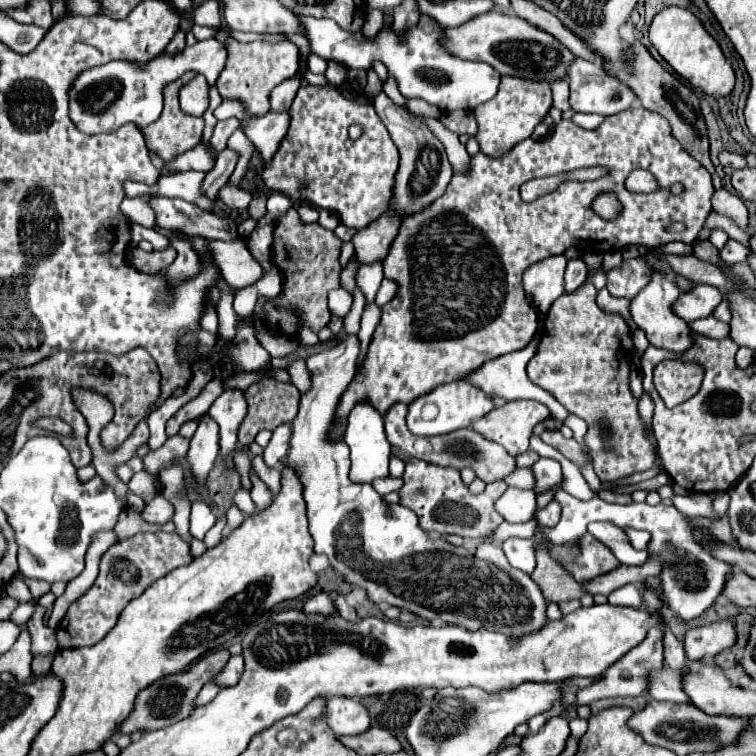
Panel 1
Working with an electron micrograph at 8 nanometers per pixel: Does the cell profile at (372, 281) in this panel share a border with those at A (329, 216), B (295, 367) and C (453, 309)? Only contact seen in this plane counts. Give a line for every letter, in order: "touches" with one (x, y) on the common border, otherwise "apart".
A: apart
B: apart
C: touches (382, 269)

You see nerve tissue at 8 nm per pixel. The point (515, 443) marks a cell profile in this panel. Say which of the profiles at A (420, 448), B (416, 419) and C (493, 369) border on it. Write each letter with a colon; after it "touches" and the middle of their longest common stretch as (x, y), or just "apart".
A: touches (492, 441)
B: touches (482, 417)
C: touches (533, 400)

